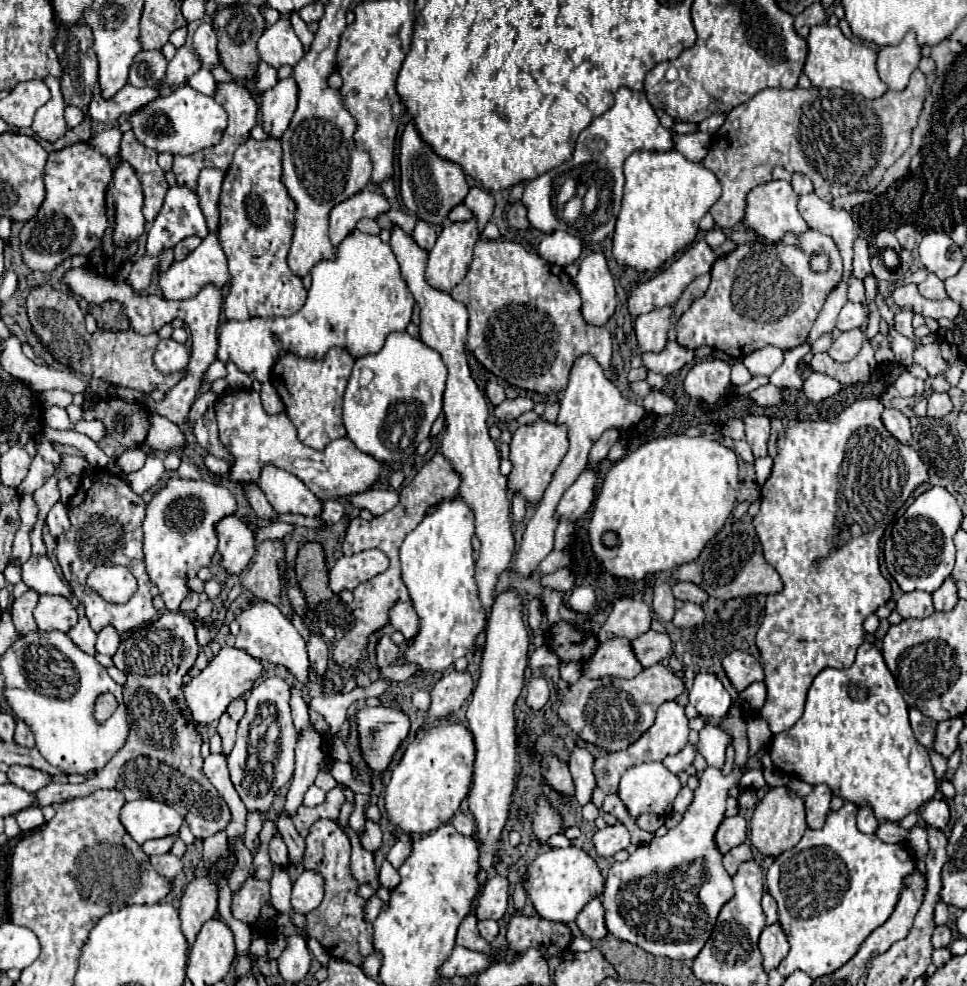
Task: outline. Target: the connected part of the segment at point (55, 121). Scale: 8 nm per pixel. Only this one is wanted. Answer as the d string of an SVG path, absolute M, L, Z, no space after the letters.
M48 76L44 78L44 82L48 84L50 92L52 92L52 100L46 102L34 116L34 124L32 124L32 130L48 140L48 142L56 142L60 136L66 134L66 120L64 120L64 108L66 108L66 102L62 98L62 92L60 92L60 82L54 78L54 76Z

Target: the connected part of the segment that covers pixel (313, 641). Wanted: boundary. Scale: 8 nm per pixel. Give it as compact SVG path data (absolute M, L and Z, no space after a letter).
M310 630L310 638L306 640L306 648L308 648L312 670L318 674L318 678L324 676L324 672L328 668L328 646L326 646L324 638L320 638L316 632Z

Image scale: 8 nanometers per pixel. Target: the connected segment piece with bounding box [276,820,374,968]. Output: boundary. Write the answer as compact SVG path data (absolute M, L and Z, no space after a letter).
M316 820L306 836L306 854L304 854L304 868L318 870L324 878L324 900L322 904L306 914L306 924L276 924L282 934L302 934L306 938L314 938L322 944L322 948L338 960L346 960L358 968L364 966L364 960L374 952L372 946L372 924L366 922L364 906L366 900L358 894L358 882L350 874L350 840L344 830L332 820Z

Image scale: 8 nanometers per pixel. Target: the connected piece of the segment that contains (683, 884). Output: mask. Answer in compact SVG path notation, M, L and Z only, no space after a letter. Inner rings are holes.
M736 764L726 776L716 768L706 768L700 776L700 786L694 790L694 802L686 810L682 822L676 828L668 830L666 836L638 846L638 850L630 854L626 862L616 862L610 868L602 892L602 906L606 910L606 928L612 936L636 944L654 956L666 956L672 960L694 960L698 956L698 950L702 950L702 946L710 938L720 908L734 894L732 878L722 868L722 854L714 846L714 834L724 820L728 790L740 782L740 776L742 768ZM694 864L700 864L700 874L690 874L690 868Z

